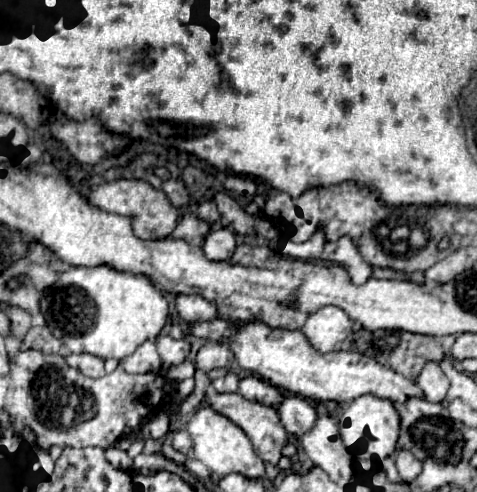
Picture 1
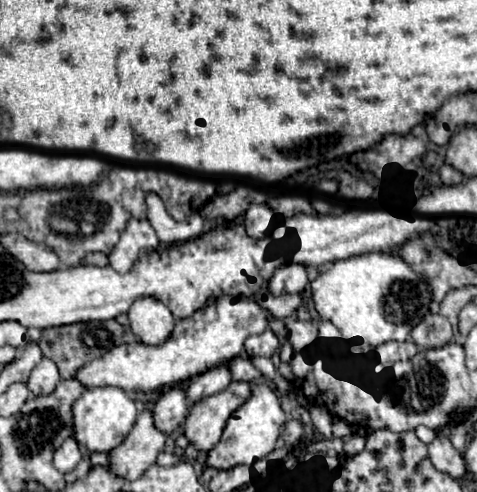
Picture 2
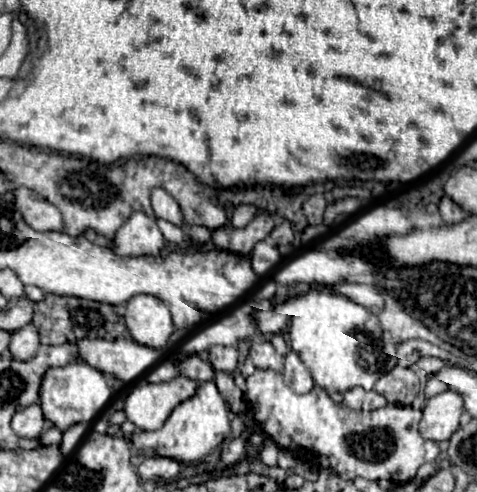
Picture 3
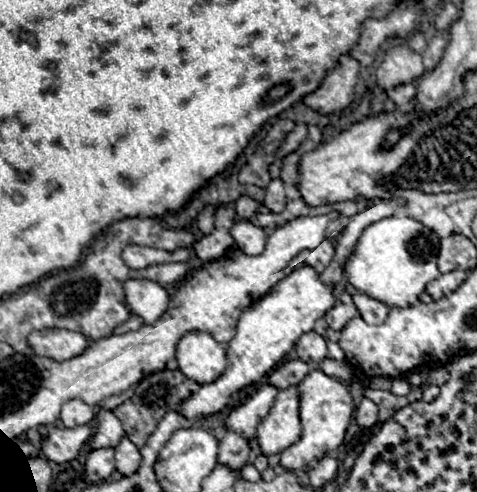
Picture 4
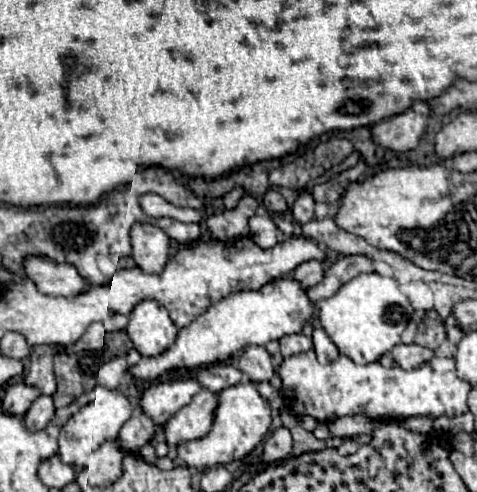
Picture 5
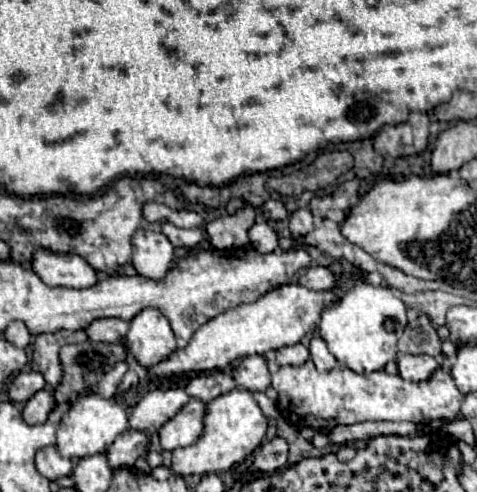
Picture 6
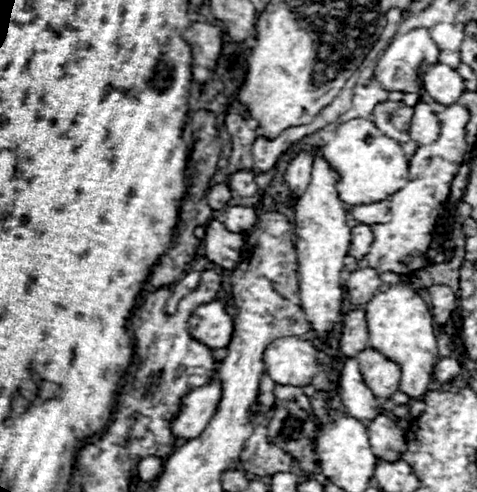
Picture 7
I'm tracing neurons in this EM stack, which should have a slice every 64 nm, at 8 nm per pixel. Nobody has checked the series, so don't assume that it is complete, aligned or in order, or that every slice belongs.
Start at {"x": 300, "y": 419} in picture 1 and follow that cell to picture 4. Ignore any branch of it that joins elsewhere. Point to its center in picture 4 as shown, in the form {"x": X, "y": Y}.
{"x": 234, "y": 449}

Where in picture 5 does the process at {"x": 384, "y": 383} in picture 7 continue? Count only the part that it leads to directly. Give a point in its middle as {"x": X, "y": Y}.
{"x": 192, "y": 422}

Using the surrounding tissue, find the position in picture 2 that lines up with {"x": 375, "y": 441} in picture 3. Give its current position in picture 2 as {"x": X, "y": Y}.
{"x": 422, "y": 387}

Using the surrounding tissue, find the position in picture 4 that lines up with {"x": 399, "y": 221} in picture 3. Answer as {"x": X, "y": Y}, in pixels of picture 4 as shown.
{"x": 363, "y": 132}

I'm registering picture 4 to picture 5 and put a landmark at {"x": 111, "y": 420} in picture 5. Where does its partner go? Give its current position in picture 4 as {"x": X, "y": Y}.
{"x": 200, "y": 459}

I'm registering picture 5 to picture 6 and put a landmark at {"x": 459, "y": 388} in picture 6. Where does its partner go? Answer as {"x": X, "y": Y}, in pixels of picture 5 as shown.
{"x": 460, "y": 379}

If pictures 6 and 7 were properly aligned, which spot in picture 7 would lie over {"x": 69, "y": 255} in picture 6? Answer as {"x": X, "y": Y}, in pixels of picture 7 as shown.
{"x": 181, "y": 406}

